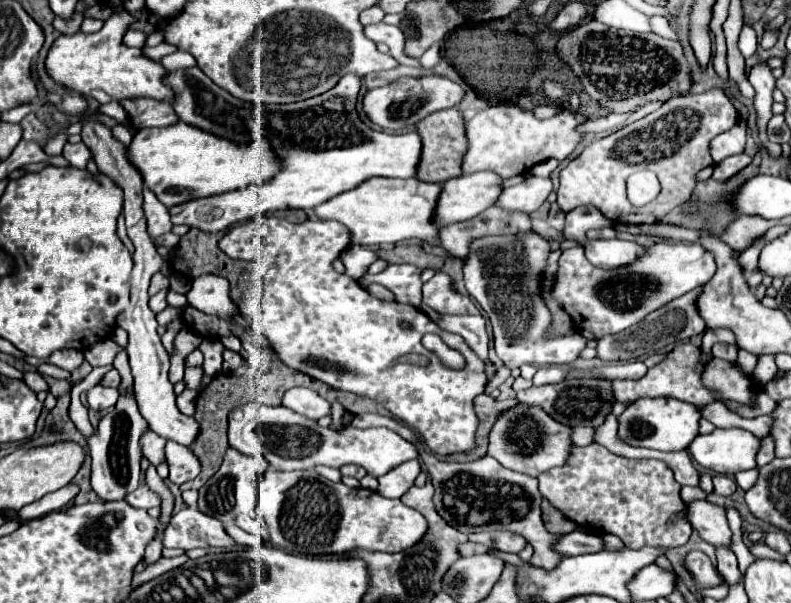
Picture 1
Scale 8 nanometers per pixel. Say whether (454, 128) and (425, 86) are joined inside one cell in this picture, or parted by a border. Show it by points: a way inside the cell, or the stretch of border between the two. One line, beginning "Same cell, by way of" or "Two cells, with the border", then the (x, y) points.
Two cells, with the border (414, 129), (415, 126), (420, 121), (422, 121), (422, 119), (428, 117), (428, 115), (431, 115), (436, 111), (457, 107)

